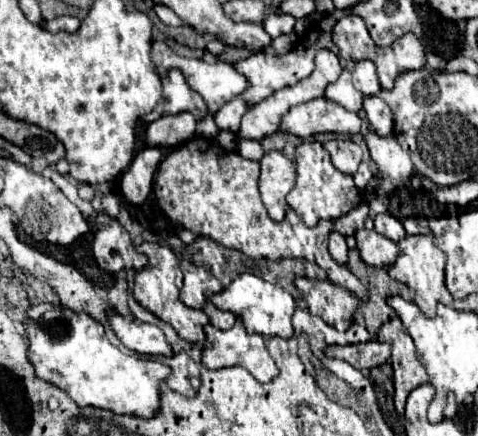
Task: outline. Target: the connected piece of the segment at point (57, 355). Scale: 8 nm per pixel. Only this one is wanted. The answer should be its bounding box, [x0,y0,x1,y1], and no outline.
[26,303,170,419]

